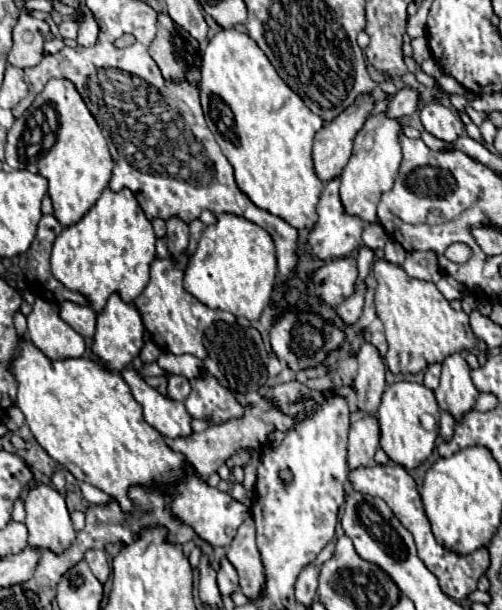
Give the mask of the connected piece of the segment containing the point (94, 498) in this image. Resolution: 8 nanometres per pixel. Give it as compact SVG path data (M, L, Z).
M79 483L79 487L81 487L83 497L85 497L89 503L95 503L95 505L105 505L103 497L107 497L107 495L105 495L101 489L97 489L97 487L89 485L89 483Z

